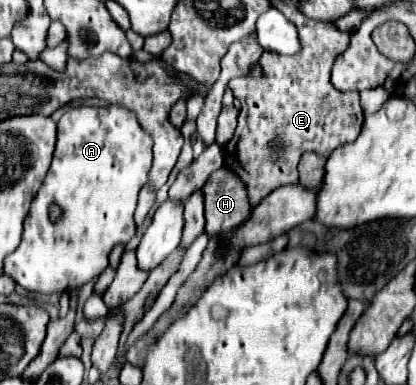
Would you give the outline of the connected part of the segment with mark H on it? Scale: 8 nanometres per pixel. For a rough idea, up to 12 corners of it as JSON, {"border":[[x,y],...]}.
{"border":[[229,168],[201,192],[205,232],[229,232],[249,216],[245,184]]}

